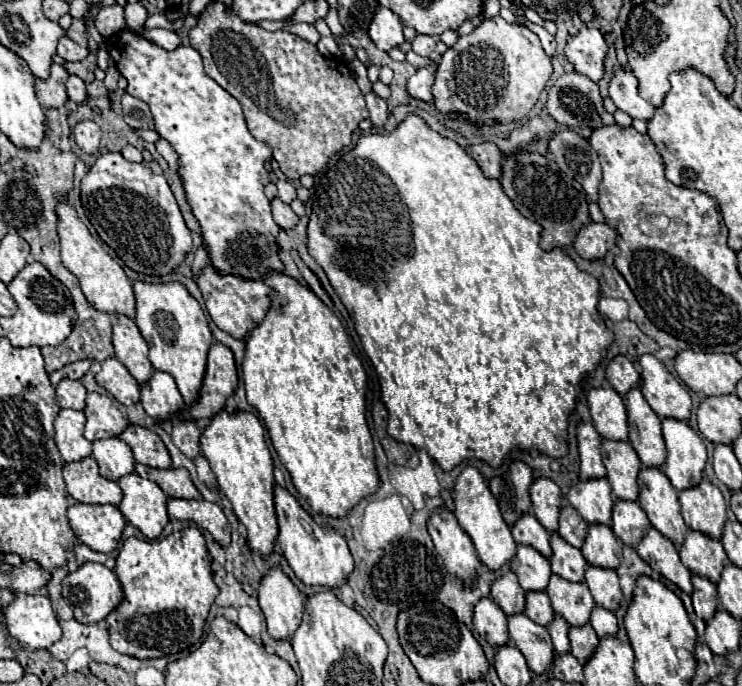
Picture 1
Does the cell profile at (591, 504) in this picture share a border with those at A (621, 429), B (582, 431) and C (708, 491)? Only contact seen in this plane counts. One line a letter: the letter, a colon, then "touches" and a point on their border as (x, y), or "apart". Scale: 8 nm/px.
A: apart
B: touches (591, 476)
C: apart

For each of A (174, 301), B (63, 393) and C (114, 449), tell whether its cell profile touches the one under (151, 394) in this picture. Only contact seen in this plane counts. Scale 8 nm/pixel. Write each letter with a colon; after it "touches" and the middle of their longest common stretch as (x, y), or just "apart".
A: touches (175, 383)
B: apart
C: apart

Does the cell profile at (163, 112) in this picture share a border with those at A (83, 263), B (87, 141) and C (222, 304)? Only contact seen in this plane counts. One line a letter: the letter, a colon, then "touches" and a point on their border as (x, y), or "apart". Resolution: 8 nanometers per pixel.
A: apart
B: apart
C: touches (232, 273)

